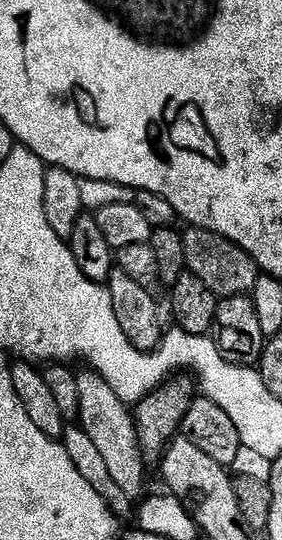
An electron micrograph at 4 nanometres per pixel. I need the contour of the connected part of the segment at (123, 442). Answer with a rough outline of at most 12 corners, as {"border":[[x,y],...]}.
{"border":[[78,373],[77,424],[116,487],[146,477],[131,406],[99,373]]}

